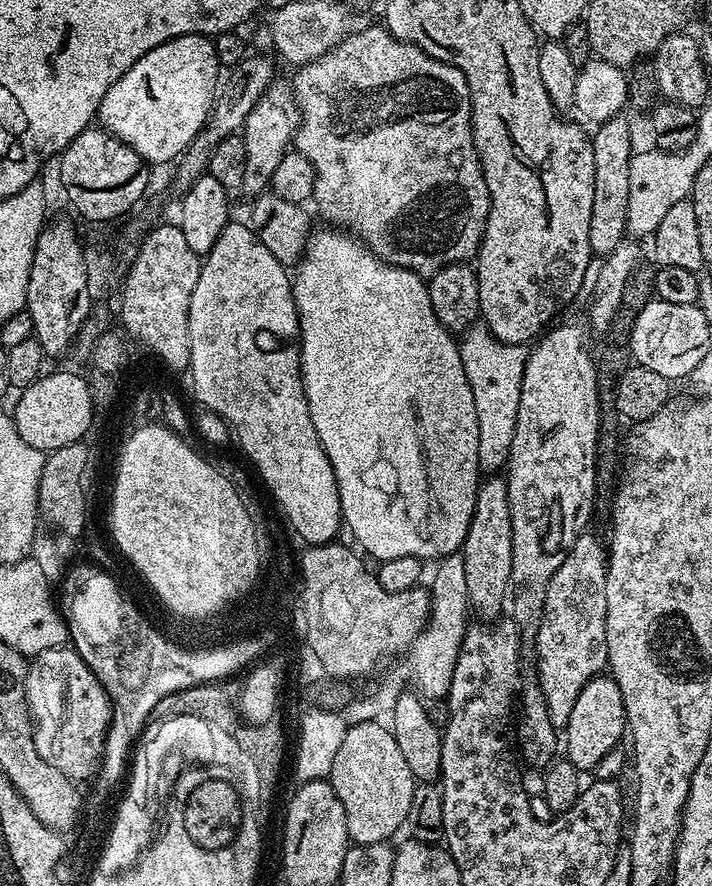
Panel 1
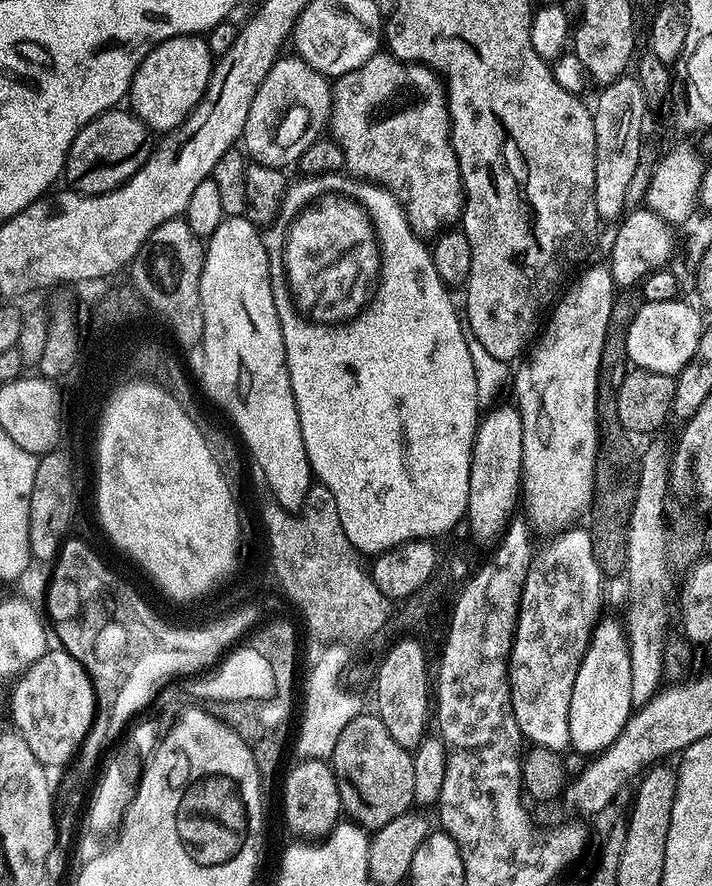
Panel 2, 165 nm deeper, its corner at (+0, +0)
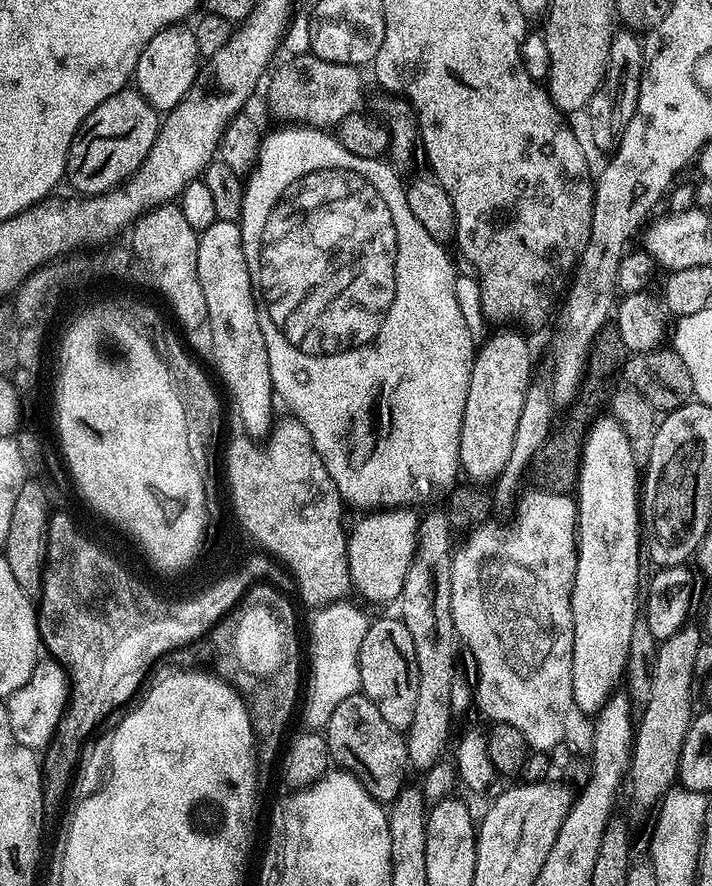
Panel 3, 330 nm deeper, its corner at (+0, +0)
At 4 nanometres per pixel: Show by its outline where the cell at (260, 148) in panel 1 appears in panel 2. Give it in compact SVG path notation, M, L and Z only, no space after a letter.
M295 54L285 55L274 62L270 74L262 78L258 86L258 94L254 94L254 102L250 102L250 114L246 114L246 126L242 137L242 148L255 163L265 164L271 168L287 169L287 164L295 165L301 154L315 140L321 139L320 132L329 127L332 115L332 89L329 77L314 70Z

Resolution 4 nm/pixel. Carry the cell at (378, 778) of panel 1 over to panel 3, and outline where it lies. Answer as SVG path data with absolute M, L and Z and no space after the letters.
M357 694L345 698L330 714L326 729L328 754L343 771L349 772L375 800L390 802L405 785L404 771L409 771L408 745L401 729L390 726L370 698Z

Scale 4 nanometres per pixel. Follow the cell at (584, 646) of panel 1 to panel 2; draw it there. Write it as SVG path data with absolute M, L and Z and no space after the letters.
M574 527L557 531L549 544L535 549L530 570L520 589L520 612L516 615L516 635L512 638L507 665L510 711L520 728L521 737L525 741L532 740L528 742L537 748L549 748L558 753L563 753L570 745L570 694L574 694L574 678L578 678L578 666L586 654L600 614L602 573L594 558L592 533L587 527Z

